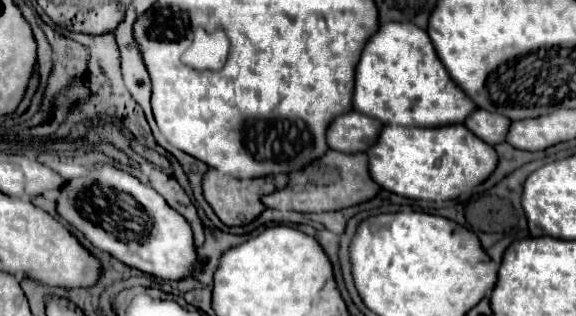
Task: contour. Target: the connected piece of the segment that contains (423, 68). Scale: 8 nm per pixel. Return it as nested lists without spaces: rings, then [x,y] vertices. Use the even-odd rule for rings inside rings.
[[[381,23],[379,31],[367,41],[363,55],[355,73],[355,97],[353,105],[359,113],[379,119],[385,125],[405,125],[405,127],[443,127],[453,123],[465,123],[465,119],[477,111],[475,101],[463,93],[459,85],[449,77],[447,69],[439,61],[435,47],[427,31],[411,23]]]

